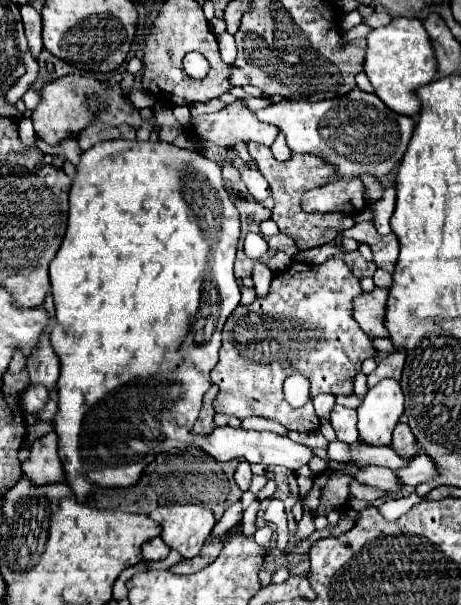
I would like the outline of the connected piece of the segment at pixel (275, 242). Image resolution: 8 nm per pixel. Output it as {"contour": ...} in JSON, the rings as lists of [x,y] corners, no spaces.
{"contour":[[[276,235],[276,237],[264,237],[266,241],[268,241],[268,245],[270,245],[270,255],[274,255],[274,253],[278,253],[278,251],[284,251],[286,255],[294,255],[296,251],[298,251],[298,247],[296,247],[296,243],[290,239],[290,237],[286,237],[286,235]]]}

